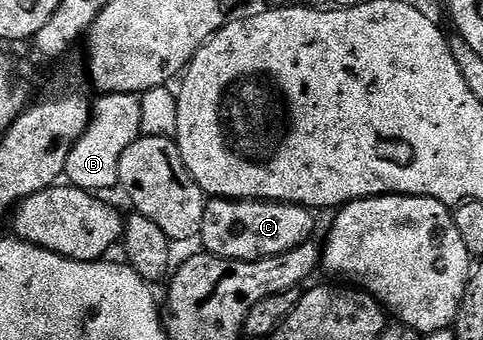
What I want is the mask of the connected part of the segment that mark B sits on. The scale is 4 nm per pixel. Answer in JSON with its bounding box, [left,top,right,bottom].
[63,93,142,193]

